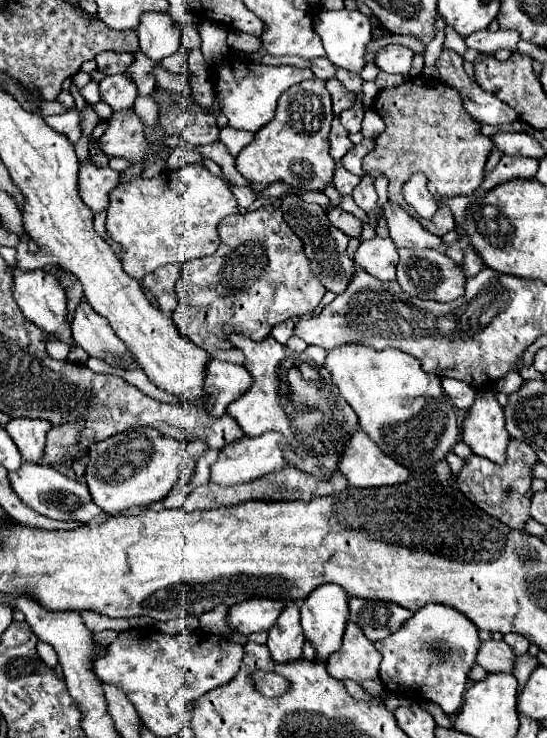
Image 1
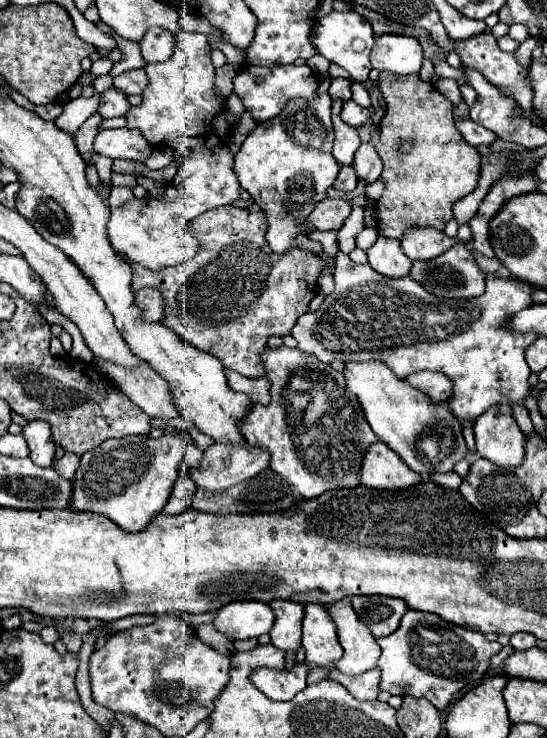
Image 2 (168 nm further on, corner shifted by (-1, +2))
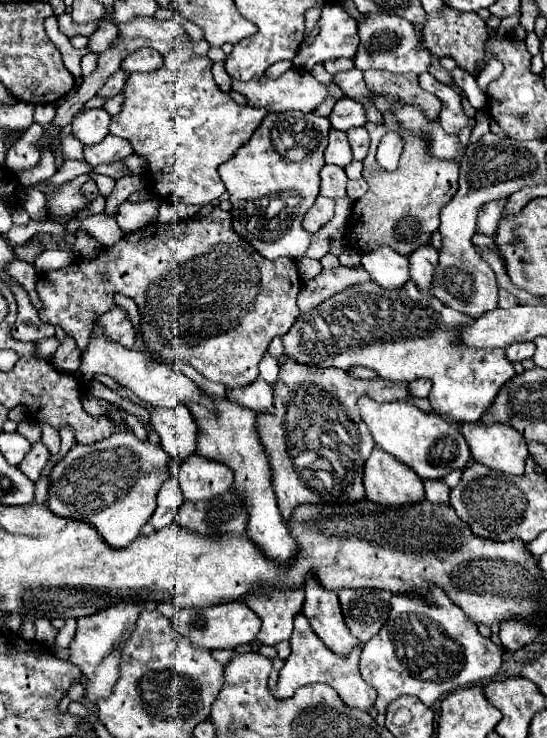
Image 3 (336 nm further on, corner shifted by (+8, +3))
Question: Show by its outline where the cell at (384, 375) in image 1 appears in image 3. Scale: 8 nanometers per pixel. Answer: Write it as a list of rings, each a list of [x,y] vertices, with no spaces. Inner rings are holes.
[[[367,398],[359,400],[359,408],[361,408],[361,418],[369,426],[375,444],[379,444],[387,454],[391,454],[399,462],[407,464],[421,480],[441,480],[453,470],[463,470],[471,460],[471,452],[469,452],[469,446],[467,446],[463,434],[457,428],[453,428],[443,416],[427,416],[419,408],[407,406],[405,402],[383,402],[383,404],[379,404],[379,402],[373,402]]]

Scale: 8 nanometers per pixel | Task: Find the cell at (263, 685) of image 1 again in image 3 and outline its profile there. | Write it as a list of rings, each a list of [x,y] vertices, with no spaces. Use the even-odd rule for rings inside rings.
[[[303,614],[295,616],[295,628],[293,628],[289,644],[291,644],[291,654],[285,660],[285,666],[279,672],[279,682],[277,682],[277,688],[273,690],[275,698],[279,698],[279,700],[291,698],[297,688],[307,686],[307,684],[315,684],[315,682],[323,682],[323,684],[331,686],[347,706],[353,706],[361,712],[369,712],[369,708],[373,706],[373,702],[377,698],[375,688],[369,686],[367,682],[363,682],[363,678],[359,676],[359,666],[357,664],[345,664],[343,656],[331,652],[315,636],[315,632],[311,630],[311,626],[307,624],[307,618]]]

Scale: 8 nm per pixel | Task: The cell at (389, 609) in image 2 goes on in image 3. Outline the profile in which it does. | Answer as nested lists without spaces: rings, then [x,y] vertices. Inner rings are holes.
[[[341,588],[339,602],[349,632],[361,642],[369,642],[389,618],[391,592],[377,588]]]

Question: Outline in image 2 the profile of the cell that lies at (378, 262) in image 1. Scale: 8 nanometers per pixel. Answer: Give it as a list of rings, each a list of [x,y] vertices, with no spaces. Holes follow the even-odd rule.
[[[380,235],[376,243],[366,249],[366,255],[370,267],[384,277],[404,277],[412,267],[412,261],[400,249],[398,239],[388,239]]]

